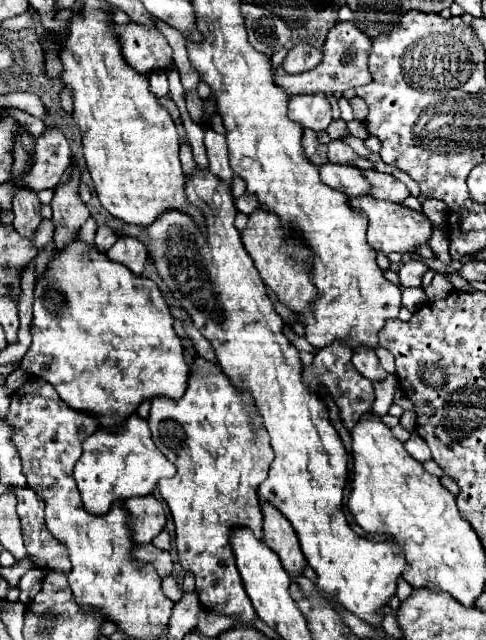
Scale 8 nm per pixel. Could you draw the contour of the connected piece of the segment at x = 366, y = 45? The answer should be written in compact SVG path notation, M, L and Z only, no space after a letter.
M338 22L330 28L324 44L324 60L310 72L302 74L288 74L280 66L276 68L276 82L288 92L288 94L310 94L310 92L322 92L326 96L344 92L348 88L366 86L372 76L368 70L368 52L372 48L372 40L356 28L352 22Z

